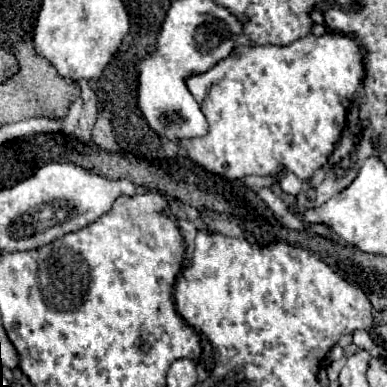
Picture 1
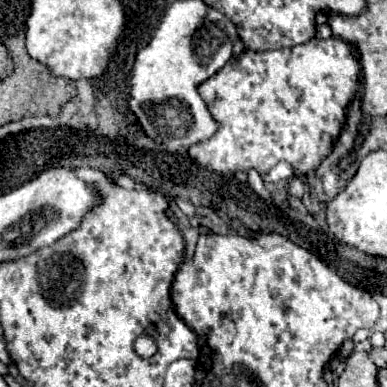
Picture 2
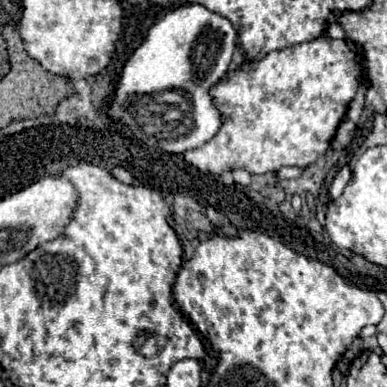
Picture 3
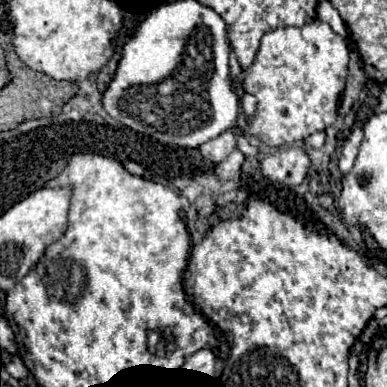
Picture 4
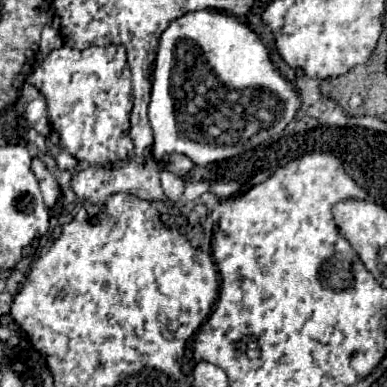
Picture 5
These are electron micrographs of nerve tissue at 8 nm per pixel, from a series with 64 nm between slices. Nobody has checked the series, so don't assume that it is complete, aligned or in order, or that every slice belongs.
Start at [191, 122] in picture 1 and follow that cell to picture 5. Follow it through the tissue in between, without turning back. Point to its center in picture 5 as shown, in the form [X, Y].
[214, 94]

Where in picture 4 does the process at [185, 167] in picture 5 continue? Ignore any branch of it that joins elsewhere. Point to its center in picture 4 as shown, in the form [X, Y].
[218, 150]

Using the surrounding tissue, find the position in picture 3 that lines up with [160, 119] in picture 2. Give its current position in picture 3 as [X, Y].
[154, 115]

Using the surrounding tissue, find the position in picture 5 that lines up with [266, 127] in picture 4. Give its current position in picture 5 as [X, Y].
[127, 145]

